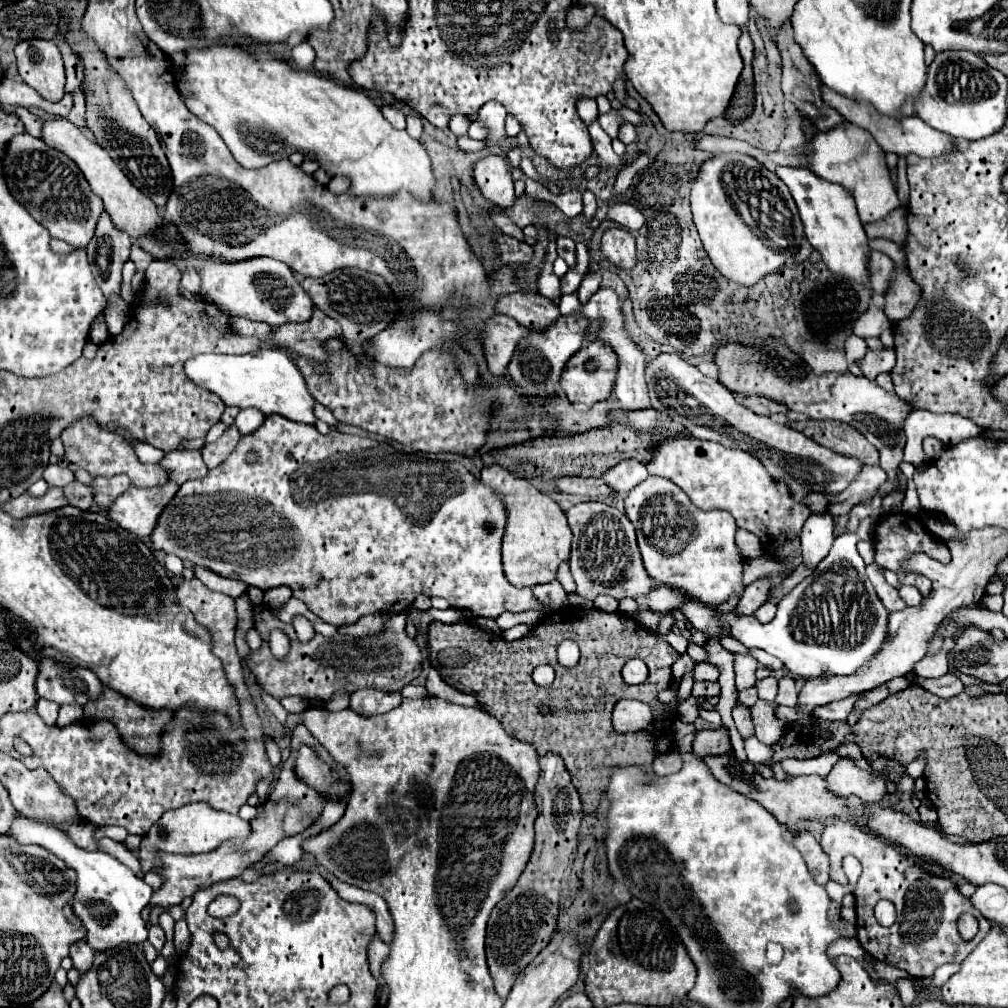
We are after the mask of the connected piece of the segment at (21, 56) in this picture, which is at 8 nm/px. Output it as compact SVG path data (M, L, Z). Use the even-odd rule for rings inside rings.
M45 39L21 41L15 47L15 55L19 75L29 87L33 87L47 101L57 103L63 99L65 67L61 51L53 41Z

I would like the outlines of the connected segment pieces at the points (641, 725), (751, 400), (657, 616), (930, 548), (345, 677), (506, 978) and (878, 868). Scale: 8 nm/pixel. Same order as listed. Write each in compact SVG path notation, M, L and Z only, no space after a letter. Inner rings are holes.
M635 699L619 701L613 709L613 729L617 733L641 731L651 725L651 708Z
M737 395L737 401L743 403L745 407L749 407L753 413L765 415L765 417L769 417L769 415L773 415L773 413L783 413L783 415L789 413L789 409L787 409L785 405L775 403L775 401L771 401L771 399L765 399L765 397L739 397L739 395Z
M639 607L635 613L635 619L639 619L645 627L649 627L653 633L659 633L659 623L665 617L665 613L655 613L649 607Z
M901 511L897 513L885 513L877 519L875 525L875 533L873 533L873 543L875 543L875 563L881 569L889 569L895 571L899 575L899 581L905 585L913 585L917 587L921 593L929 593L931 591L932 583L927 577L919 575L919 573L909 573L901 569L901 559L907 559L911 553L925 553L929 557L933 557L935 561L941 563L949 563L951 555L947 545L941 539L933 539L933 535L929 535L929 531L925 531L925 525L921 521L917 521L911 515L905 515Z
M255 605L253 613L255 613L255 629L263 637L263 645L259 651L251 653L249 667L255 673L259 685L275 699L297 695L311 701L313 699L329 701L333 693L339 689L351 695L357 689L365 689L365 687L381 689L381 691L401 691L405 685L409 685L413 679L421 675L421 651L417 641L411 639L405 631L405 621L403 621L405 613L393 613L391 619L385 623L385 629L377 635L367 635L359 639L341 633L333 637L315 635L307 643L301 643L297 639L293 625L273 619L273 613L265 605ZM273 629L281 629L291 641L291 649L285 655L285 659L277 659L271 655L269 633Z
M547 753L539 759L539 765L541 777L535 789L535 803L539 809L539 817L535 821L535 849L517 885L495 905L487 923L487 967L495 991L503 999L515 983L515 975L539 955L555 933L561 879L573 851L577 849L577 831L583 817L579 793L571 783L571 775L567 773L563 759L555 753Z
M837 819L825 825L821 833L821 847L831 861L829 875L839 885L847 885L847 877L841 867L845 855L857 857L863 867L855 889L855 927L861 947L877 961L903 969L915 979L925 979L945 963L961 963L961 959L965 959L991 929L991 923L971 905L969 897L959 893L951 879L927 873L913 859L897 851L887 841L881 841L875 833L863 829L855 821ZM881 899L887 899L897 907L897 921L891 927L881 927L873 917L875 903ZM961 913L973 913L979 919L979 933L971 941L963 941L957 933L957 919Z

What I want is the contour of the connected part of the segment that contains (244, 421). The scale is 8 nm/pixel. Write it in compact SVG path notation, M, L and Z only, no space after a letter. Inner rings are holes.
M241 409L235 419L235 425L239 427L241 435L247 435L247 433L253 433L255 429L259 429L263 419L265 419L265 415L261 415L261 411L257 411L257 409Z

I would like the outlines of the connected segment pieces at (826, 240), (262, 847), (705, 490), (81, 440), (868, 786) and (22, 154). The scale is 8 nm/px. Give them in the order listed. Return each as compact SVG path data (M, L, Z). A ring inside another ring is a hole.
M777 167L777 177L789 187L799 213L801 221L805 225L805 235L809 243L815 247L815 251L821 253L825 265L837 273L843 275L849 281L859 281L859 283L869 283L869 245L867 245L867 235L863 231L863 225L857 215L855 201L845 187L839 183L831 183L827 179L817 177L809 169L797 169L797 167Z
M303 725L295 727L295 731L291 733L291 755L283 763L277 783L271 789L267 801L263 803L263 811L257 813L249 821L251 835L245 841L235 839L235 841L221 843L211 853L199 853L199 855L161 855L161 859L163 859L163 869L161 869L163 887L153 893L153 897L151 897L151 905L153 907L181 905L181 901L185 897L191 897L199 889L205 889L205 887L209 887L209 885L213 885L217 881L227 881L227 879L239 877L249 865L259 863L261 857L267 851L271 851L281 839L291 837L291 835L299 835L307 827L313 825L313 819L317 819L317 815L321 815L321 811L323 811L325 797L321 793L317 793L315 787L309 787L305 781L301 781L297 777L297 773L295 773L295 759L297 759L297 751L299 751L301 745L307 745L307 747L315 749L317 755L321 755L321 759L325 763L329 763L329 765L335 763L331 759L331 755L325 751L325 747L321 747L321 743L317 743L317 739L309 733L309 729L305 729Z
M679 435L661 441L661 445L653 453L653 461L647 465L649 475L673 481L701 509L729 511L737 527L755 533L761 541L763 551L771 557L777 555L779 547L787 545L799 535L803 521L807 519L807 505L793 501L787 493L787 485L771 477L763 463L747 451Z
M83 417L79 419L75 425L67 427L63 433L61 433L61 441L65 445L65 459L77 467L83 467L87 469L93 477L101 475L101 477L113 477L113 475L129 475L131 483L137 485L137 487L155 487L157 483L163 483L167 479L165 471L161 471L161 467L157 465L143 465L133 447L123 439L119 437L117 433L107 433L107 431L101 431L101 427L97 427L93 423L93 419L89 417Z
M839 759L825 777L827 789L835 795L857 795L865 803L879 803L887 795L887 781L883 775L873 775L855 767L851 759Z
M23 133L11 139L3 163L9 191L51 233L51 237L63 239L75 247L87 245L93 239L105 207L101 197L91 191L73 159L45 145L41 139Z

